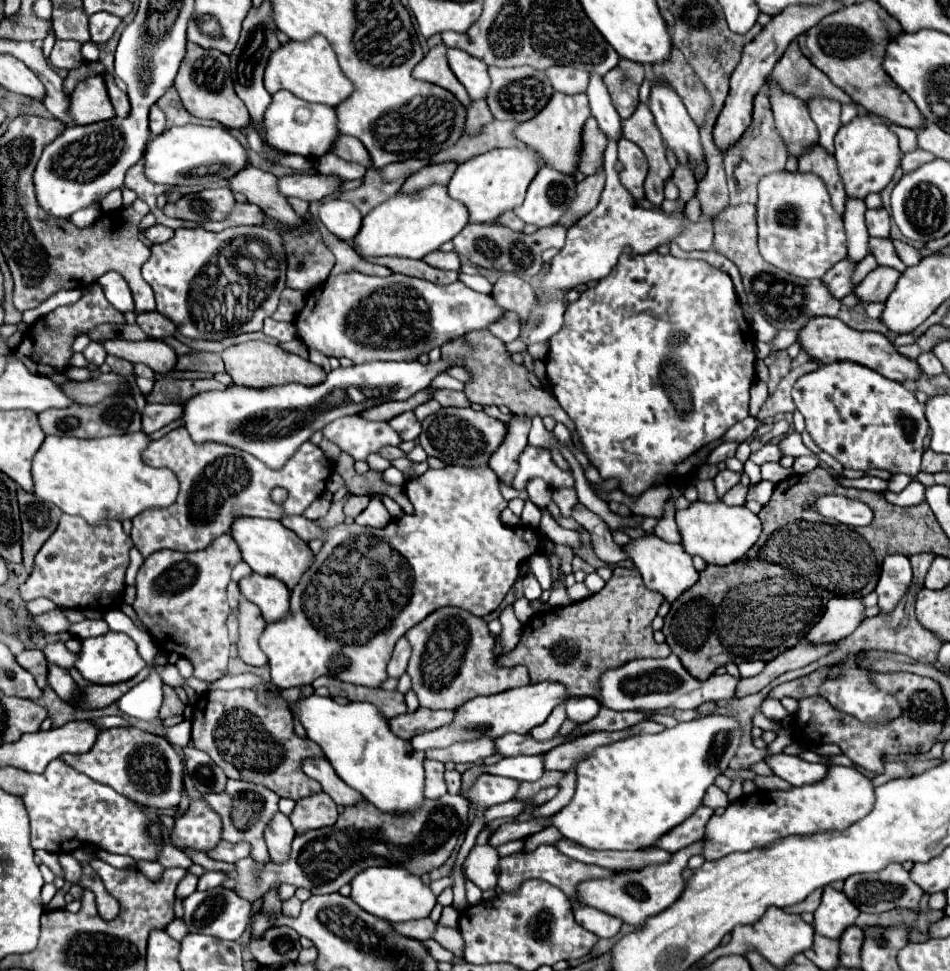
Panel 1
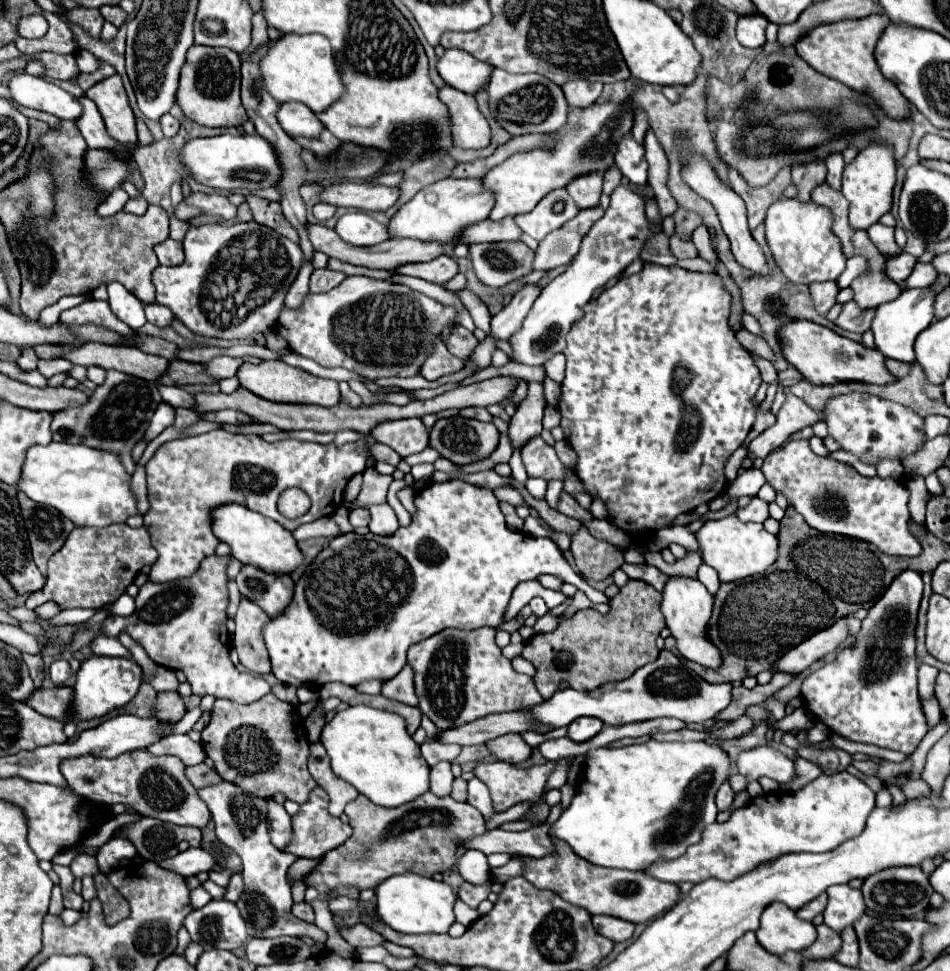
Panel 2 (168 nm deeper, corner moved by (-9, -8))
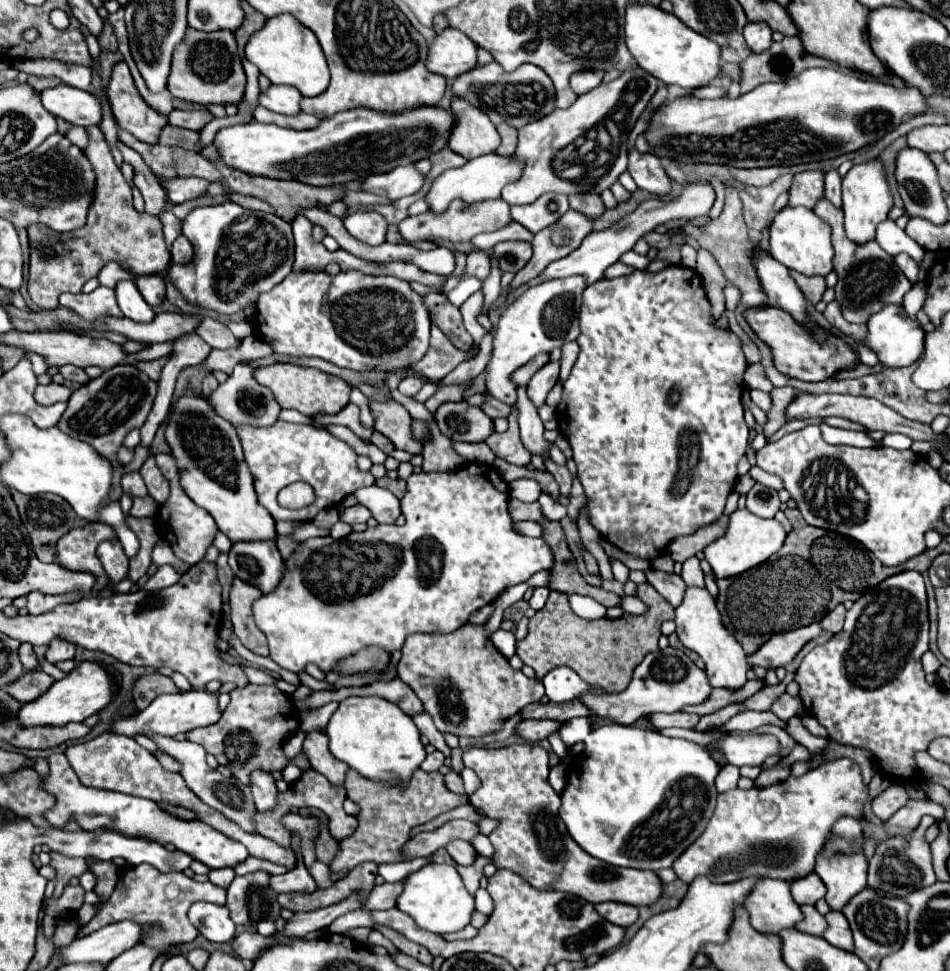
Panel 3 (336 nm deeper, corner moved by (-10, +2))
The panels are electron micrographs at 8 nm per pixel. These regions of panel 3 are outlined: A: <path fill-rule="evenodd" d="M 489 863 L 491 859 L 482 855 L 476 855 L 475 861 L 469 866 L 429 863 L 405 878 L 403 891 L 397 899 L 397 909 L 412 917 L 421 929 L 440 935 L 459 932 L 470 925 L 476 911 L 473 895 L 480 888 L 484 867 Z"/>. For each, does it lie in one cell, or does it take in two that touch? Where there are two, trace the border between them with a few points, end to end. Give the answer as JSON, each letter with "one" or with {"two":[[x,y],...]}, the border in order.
{"A":{"two":[[455,867],[462,879],[463,885],[473,894]]}}

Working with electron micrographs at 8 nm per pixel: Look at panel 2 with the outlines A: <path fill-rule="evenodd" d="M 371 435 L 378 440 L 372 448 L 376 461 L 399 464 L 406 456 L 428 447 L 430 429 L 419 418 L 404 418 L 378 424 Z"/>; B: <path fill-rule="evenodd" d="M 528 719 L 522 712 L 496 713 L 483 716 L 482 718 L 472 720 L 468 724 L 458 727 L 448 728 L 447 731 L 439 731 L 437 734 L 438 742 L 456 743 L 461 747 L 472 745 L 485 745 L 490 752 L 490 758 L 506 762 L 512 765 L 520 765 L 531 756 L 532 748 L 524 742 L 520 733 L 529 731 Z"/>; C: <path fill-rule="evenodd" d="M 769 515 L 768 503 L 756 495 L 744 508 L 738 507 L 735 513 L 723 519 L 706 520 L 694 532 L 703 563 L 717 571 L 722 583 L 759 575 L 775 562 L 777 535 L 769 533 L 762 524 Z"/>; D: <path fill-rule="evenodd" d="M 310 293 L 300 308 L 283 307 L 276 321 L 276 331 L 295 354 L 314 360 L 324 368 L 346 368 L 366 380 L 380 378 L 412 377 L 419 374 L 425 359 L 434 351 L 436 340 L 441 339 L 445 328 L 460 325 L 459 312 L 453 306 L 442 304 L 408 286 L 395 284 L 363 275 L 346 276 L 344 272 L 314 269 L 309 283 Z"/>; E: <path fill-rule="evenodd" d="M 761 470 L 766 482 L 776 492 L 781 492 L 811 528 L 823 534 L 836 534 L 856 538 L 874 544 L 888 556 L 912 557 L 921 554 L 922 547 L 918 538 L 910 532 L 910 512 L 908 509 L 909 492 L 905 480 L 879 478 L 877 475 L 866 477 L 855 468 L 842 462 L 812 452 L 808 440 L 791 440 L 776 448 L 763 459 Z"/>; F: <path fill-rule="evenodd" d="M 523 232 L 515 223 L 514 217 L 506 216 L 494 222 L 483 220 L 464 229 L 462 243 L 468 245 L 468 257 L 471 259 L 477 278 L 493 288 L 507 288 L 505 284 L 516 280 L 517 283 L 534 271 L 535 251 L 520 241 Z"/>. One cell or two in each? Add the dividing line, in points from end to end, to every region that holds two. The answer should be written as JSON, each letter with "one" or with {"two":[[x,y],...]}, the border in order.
{"A":{"two":[[378,443],[388,445],[401,458]]},"B":{"two":[[519,733],[509,732],[498,735],[493,739],[489,739],[484,744]]},"C":{"two":[[735,513],[744,522],[756,521],[761,523]]},"D":{"two":[[346,276],[327,291],[310,293]]},"E":"one","F":{"two":[[519,241],[473,242],[468,245]]}}

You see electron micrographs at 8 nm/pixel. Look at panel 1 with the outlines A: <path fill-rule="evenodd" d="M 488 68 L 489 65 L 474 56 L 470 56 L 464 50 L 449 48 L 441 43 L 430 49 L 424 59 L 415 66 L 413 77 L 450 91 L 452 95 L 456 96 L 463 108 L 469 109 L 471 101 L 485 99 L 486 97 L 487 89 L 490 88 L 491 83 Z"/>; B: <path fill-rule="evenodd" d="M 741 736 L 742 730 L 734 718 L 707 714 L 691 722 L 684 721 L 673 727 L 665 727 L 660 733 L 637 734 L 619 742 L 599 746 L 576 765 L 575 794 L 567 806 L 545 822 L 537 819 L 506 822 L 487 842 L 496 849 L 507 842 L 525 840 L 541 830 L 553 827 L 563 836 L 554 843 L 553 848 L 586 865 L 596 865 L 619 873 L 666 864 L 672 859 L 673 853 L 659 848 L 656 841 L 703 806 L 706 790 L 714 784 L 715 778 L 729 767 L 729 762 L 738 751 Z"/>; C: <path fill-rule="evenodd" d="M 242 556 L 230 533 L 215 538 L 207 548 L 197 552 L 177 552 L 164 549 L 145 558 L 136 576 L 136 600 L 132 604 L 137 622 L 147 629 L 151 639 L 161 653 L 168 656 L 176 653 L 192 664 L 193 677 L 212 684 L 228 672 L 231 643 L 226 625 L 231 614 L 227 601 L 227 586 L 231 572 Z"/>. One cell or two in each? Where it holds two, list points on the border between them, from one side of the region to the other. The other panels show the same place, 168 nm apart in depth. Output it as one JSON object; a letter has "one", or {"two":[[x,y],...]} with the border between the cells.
{"A":{"two":[[447,47],[445,49],[446,63],[471,100]]},"B":{"two":[[563,837],[597,850],[635,850],[652,844],[655,845]]},"C":"one"}

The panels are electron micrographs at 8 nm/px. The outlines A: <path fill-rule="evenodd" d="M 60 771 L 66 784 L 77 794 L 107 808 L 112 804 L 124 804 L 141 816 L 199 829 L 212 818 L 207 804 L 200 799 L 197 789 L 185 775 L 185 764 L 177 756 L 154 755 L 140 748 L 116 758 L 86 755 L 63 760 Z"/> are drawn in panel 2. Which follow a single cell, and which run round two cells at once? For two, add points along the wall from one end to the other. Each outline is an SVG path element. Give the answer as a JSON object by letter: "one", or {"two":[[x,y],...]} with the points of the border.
{"A":"one"}

